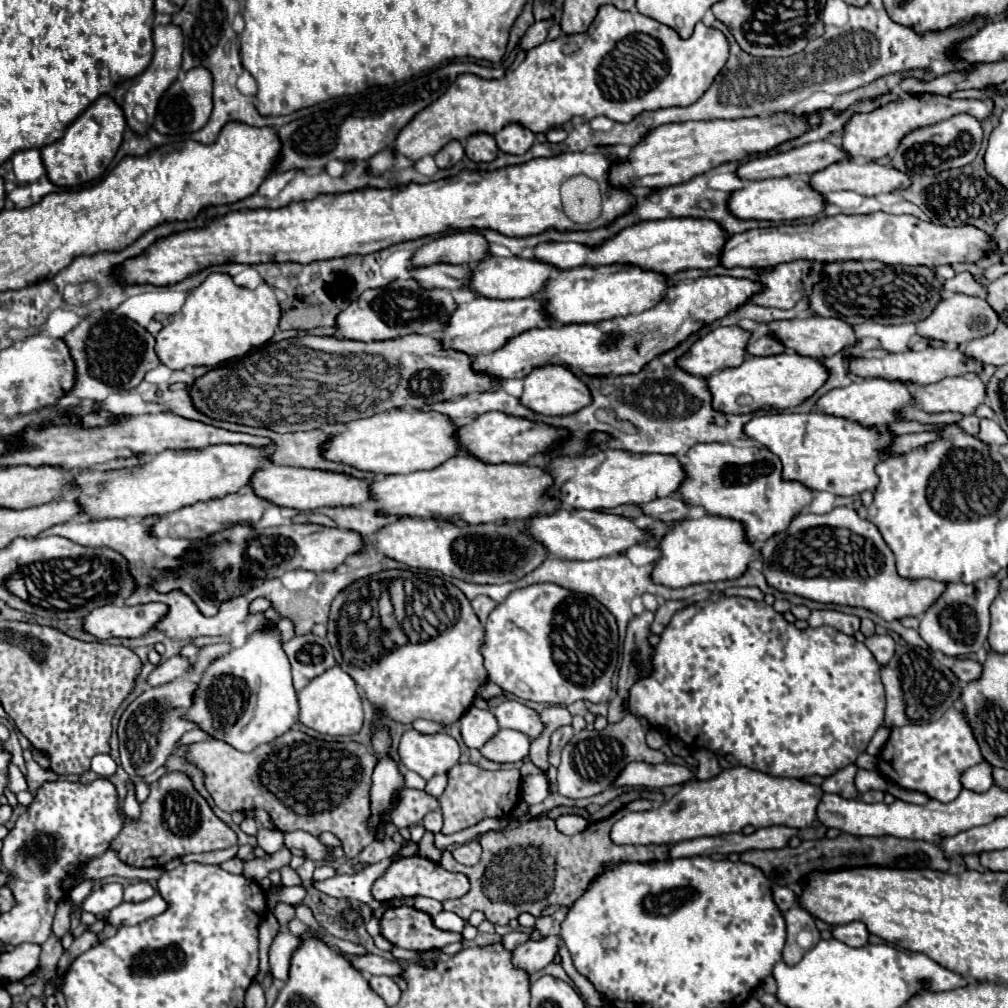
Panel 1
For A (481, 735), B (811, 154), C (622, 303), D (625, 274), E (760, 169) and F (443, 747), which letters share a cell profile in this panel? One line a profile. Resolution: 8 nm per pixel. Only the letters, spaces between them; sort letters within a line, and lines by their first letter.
A
B E
C D
F

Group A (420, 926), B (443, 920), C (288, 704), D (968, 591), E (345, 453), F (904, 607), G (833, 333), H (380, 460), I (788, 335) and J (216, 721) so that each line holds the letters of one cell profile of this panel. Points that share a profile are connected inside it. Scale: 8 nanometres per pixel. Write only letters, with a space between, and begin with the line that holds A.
A
B
C J
D
E H
F
G I

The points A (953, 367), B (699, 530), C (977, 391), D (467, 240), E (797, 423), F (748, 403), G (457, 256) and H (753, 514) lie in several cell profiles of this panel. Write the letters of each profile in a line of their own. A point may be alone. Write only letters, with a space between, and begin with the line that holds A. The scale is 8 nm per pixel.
A
B
C
D G
E
F
H

